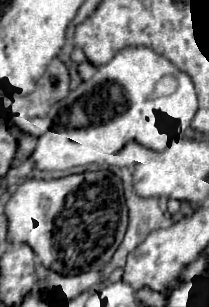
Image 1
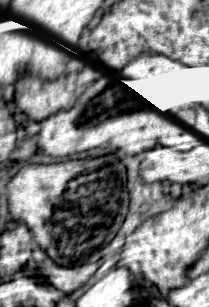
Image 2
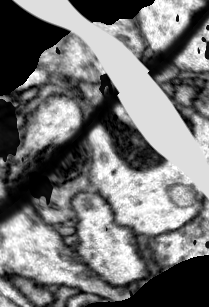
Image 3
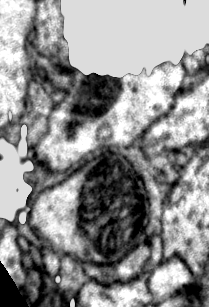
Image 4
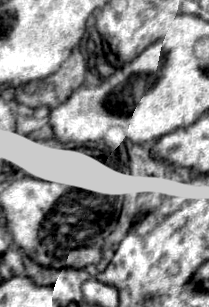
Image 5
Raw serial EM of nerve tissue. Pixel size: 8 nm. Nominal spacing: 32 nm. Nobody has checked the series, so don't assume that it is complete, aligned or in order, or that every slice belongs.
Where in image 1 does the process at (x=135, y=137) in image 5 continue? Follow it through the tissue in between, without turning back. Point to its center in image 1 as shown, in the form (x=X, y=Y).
(x=119, y=104)

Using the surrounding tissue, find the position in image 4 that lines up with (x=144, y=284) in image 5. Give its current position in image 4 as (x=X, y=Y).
(x=201, y=241)

